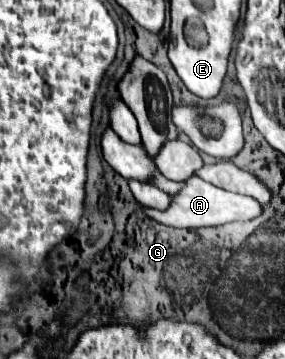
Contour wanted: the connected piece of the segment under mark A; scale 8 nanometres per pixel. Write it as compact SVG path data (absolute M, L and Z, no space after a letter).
M193 175L193 179L187 179L183 191L179 191L171 199L173 199L173 203L171 203L169 211L145 209L145 213L159 223L165 223L165 225L171 225L171 227L189 227L189 229L219 227L219 225L225 225L225 223L231 223L231 221L251 221L251 219L255 219L263 213L263 207L257 199L213 187L213 185L205 183L203 179L199 179L197 175Z

